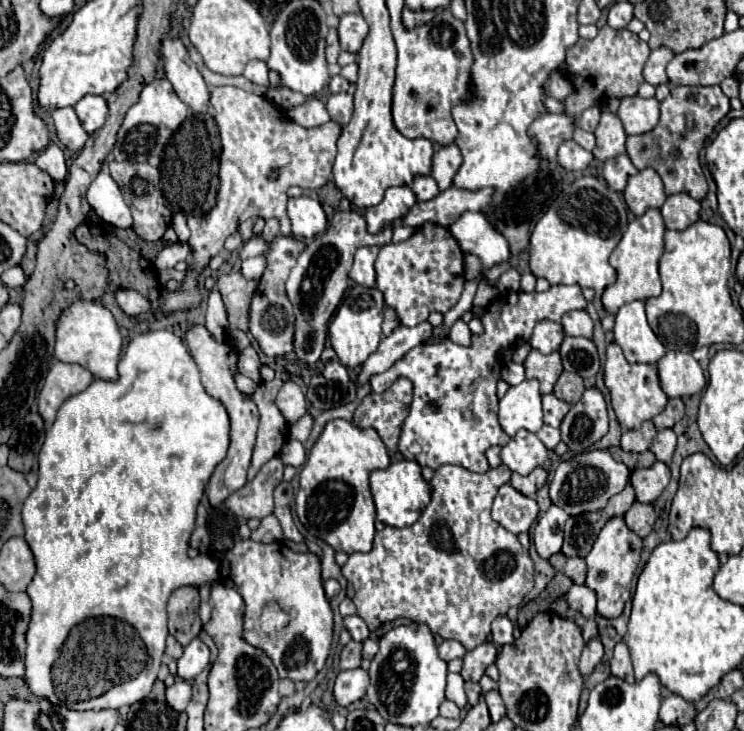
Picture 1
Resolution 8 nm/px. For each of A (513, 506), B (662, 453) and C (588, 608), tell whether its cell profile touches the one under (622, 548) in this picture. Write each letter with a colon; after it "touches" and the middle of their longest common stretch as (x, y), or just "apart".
A: apart
B: apart
C: touches (595, 596)

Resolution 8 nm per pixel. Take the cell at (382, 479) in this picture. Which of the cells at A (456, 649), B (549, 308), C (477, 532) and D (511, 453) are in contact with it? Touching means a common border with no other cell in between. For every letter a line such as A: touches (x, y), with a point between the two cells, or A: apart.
A: apart
B: touches (411, 459)
C: touches (419, 516)
D: apart

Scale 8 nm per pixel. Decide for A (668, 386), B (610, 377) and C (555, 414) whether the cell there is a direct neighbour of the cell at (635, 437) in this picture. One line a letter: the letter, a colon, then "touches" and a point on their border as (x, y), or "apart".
A: apart
B: touches (638, 427)
C: apart

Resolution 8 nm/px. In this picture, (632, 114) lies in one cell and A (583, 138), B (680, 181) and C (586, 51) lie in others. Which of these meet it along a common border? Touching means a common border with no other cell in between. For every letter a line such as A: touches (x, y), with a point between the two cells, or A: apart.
A: apart
B: touches (652, 129)
C: touches (629, 96)

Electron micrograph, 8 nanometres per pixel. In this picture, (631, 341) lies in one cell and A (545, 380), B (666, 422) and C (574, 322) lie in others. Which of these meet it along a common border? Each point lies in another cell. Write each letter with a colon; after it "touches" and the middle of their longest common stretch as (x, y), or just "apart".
A: apart
B: apart
C: apart

